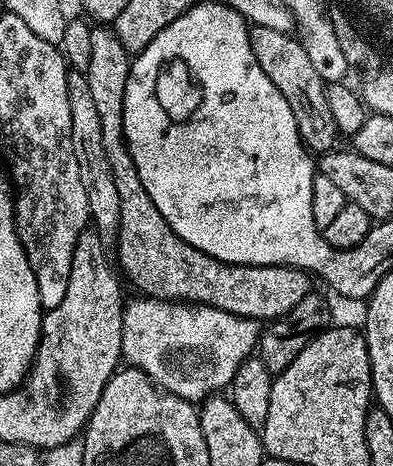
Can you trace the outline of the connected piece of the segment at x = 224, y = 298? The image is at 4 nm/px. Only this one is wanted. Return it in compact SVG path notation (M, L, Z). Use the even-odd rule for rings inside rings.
M95 26L91 32L92 50L85 75L101 117L101 146L105 146L105 158L109 158L113 183L121 198L119 236L113 248L119 251L117 264L122 275L131 279L136 293L152 296L155 300L204 304L250 320L270 322L293 310L301 298L312 295L313 280L308 273L289 266L226 264L177 238L169 222L161 218L161 210L157 210L153 198L145 194L141 174L137 174L137 166L133 166L133 158L123 137L123 103L132 53L121 46L114 27Z

